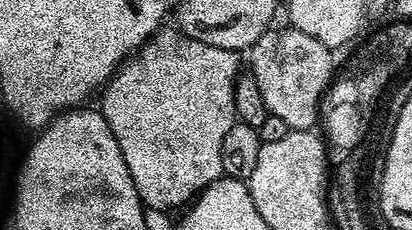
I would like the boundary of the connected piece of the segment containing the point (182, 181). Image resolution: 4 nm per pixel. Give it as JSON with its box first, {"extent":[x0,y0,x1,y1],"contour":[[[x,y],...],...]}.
{"extent":[99,29,238,212],"contour":[[[177,29],[165,30],[158,30],[153,38],[145,40],[113,72],[99,104],[107,125],[111,125],[111,133],[115,133],[115,141],[119,141],[119,149],[123,149],[123,161],[131,169],[131,181],[135,181],[135,189],[150,212],[184,208],[207,185],[222,178],[223,137],[227,137],[227,129],[238,118],[235,107],[238,52],[200,43]]]}

